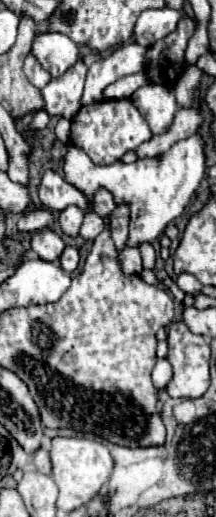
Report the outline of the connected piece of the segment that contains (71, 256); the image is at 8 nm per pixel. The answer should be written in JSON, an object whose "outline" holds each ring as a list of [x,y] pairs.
{"outline":[[[66,246],[66,250],[64,250],[62,256],[60,256],[60,266],[62,266],[66,272],[74,272],[74,270],[78,268],[78,260],[80,260],[78,248],[76,248],[76,246]]]}

